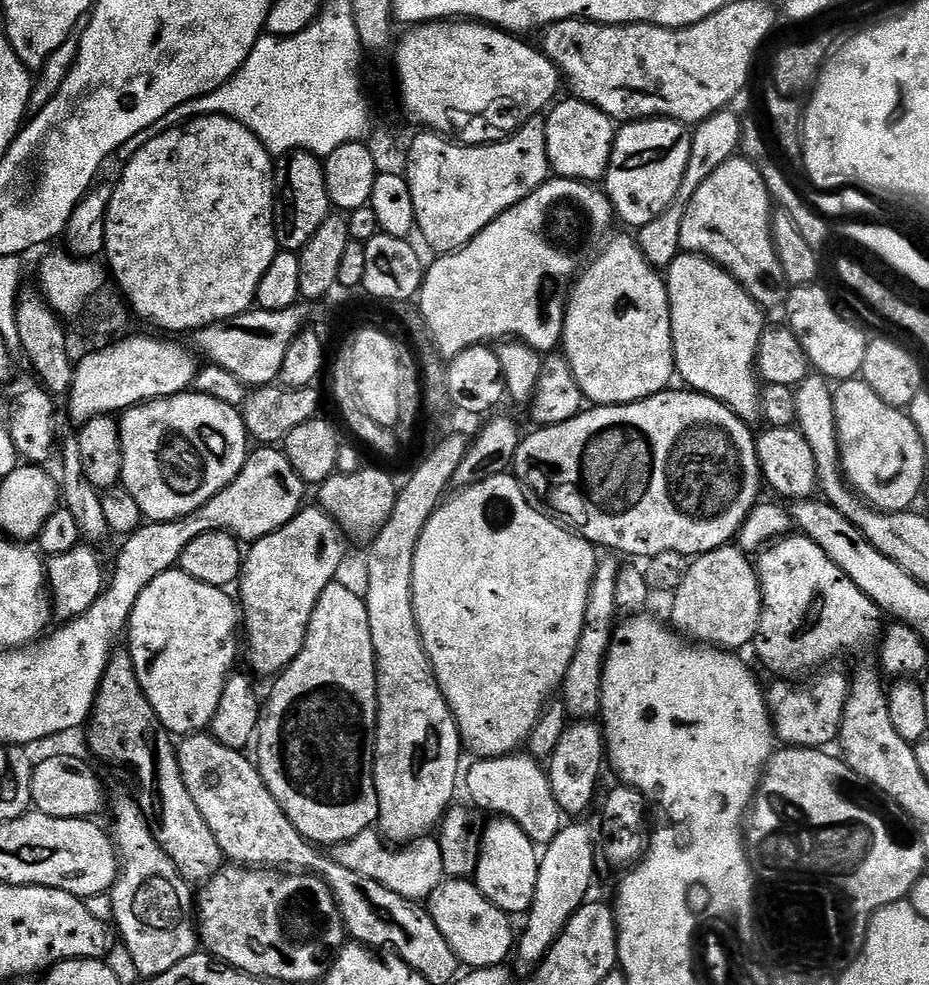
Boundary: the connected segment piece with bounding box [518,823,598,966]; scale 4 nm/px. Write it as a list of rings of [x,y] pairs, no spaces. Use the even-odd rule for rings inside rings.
[[[572,824],[560,832],[539,853],[540,869],[538,884],[534,886],[534,898],[527,910],[524,933],[518,936],[518,956],[524,964],[539,965],[552,948],[552,944],[564,933],[573,914],[589,899],[592,878],[596,874],[598,848],[594,843],[594,832],[584,824]]]

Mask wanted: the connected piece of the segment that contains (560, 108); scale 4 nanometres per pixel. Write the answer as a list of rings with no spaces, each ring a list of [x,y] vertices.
[[[575,98],[567,99],[561,99],[547,113],[548,120],[543,121],[548,167],[557,177],[565,180],[603,181],[612,157],[612,143],[616,141],[617,125],[611,116],[595,108],[593,104]]]

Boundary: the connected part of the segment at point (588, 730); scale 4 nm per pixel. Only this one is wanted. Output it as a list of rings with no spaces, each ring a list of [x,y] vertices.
[[[572,722],[567,725],[558,738],[558,746],[552,751],[546,764],[550,786],[554,798],[564,814],[584,812],[596,796],[596,783],[600,780],[600,771],[606,768],[606,745],[604,733],[599,723]]]

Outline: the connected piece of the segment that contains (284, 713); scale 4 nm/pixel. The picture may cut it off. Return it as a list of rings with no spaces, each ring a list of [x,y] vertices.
[[[333,582],[322,590],[318,602],[314,606],[314,614],[310,618],[310,626],[306,634],[306,642],[302,650],[293,658],[291,664],[275,677],[276,685],[272,688],[272,697],[266,700],[262,708],[260,730],[254,741],[256,748],[255,763],[260,769],[260,776],[266,782],[270,794],[278,802],[280,809],[290,818],[290,822],[304,836],[304,839],[316,846],[328,844],[335,846],[345,844],[350,838],[369,831],[379,821],[380,807],[374,782],[374,766],[376,765],[376,697],[370,690],[376,687],[376,655],[374,654],[374,638],[370,638],[370,614],[364,605],[364,598],[358,597],[345,587]]]

